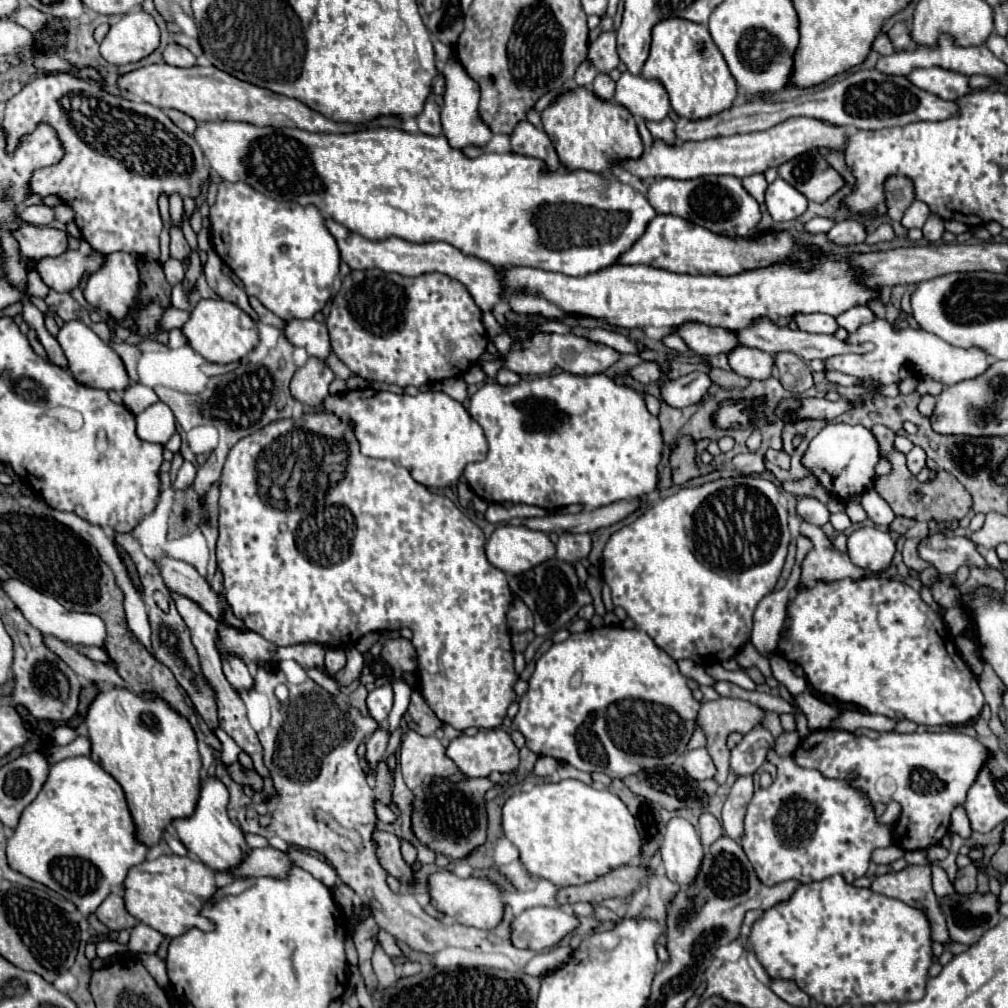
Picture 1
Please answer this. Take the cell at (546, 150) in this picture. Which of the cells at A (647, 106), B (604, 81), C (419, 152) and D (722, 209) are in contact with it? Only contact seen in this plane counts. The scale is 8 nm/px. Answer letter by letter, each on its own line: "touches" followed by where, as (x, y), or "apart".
A: apart
B: apart
C: touches (538, 158)
D: apart

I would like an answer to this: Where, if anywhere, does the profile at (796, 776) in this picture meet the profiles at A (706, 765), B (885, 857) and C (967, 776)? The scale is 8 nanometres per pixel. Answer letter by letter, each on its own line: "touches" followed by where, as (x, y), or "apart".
A: apart
B: touches (879, 847)
C: touches (832, 778)

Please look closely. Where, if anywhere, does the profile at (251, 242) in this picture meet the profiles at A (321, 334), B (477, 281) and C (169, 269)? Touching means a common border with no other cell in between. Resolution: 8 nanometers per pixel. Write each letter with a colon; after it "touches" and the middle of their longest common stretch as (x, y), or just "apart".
A: touches (300, 318)
B: touches (334, 238)
C: apart

